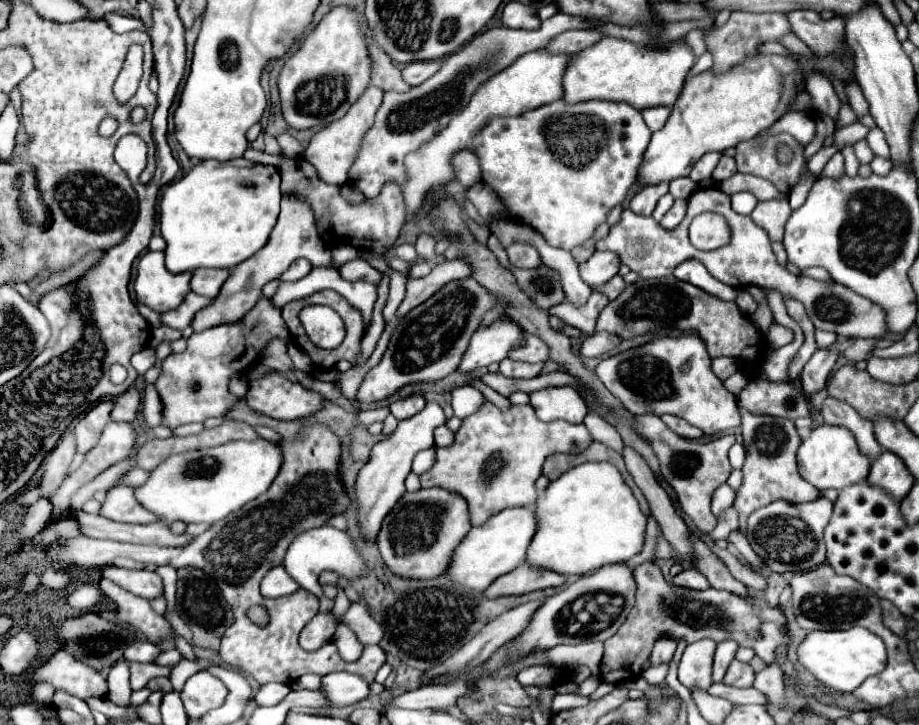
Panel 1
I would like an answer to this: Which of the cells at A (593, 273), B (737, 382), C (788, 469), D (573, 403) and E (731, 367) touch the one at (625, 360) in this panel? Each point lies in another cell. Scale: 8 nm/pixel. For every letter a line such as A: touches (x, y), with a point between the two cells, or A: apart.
A: apart
B: touches (728, 389)
C: touches (740, 417)
D: apart
E: touches (714, 372)

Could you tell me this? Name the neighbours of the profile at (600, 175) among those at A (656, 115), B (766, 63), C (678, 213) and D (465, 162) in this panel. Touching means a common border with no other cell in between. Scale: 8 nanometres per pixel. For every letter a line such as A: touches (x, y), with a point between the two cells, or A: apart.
A: touches (644, 121)
B: touches (642, 156)
C: apart
D: touches (479, 164)

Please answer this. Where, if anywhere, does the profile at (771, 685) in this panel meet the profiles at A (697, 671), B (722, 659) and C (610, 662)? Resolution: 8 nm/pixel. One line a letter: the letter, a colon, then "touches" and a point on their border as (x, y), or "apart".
A: apart
B: apart
C: touches (775, 653)

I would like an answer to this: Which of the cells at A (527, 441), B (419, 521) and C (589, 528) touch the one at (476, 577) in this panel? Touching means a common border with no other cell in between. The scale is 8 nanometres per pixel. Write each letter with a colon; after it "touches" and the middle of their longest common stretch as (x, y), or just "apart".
A: touches (501, 512)
B: touches (454, 548)
C: touches (533, 533)

